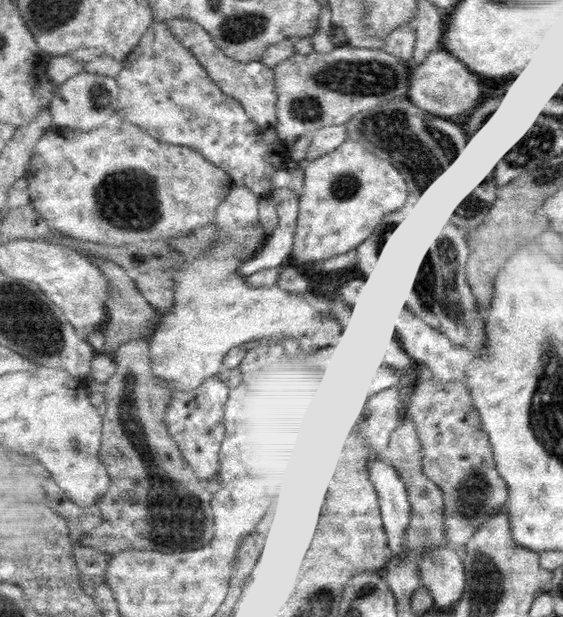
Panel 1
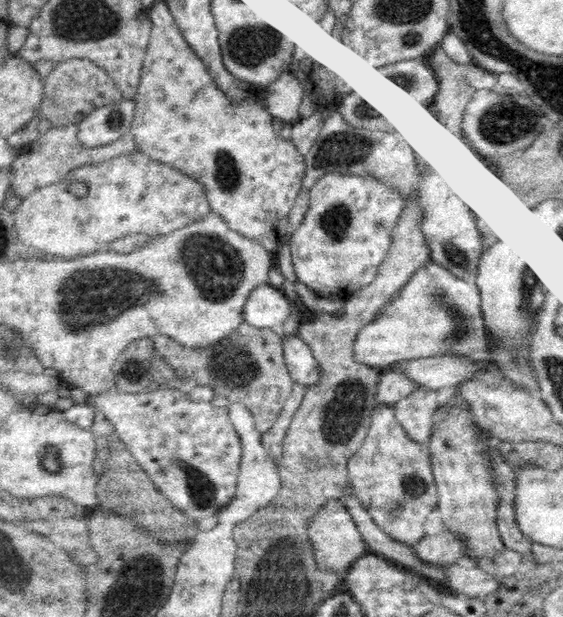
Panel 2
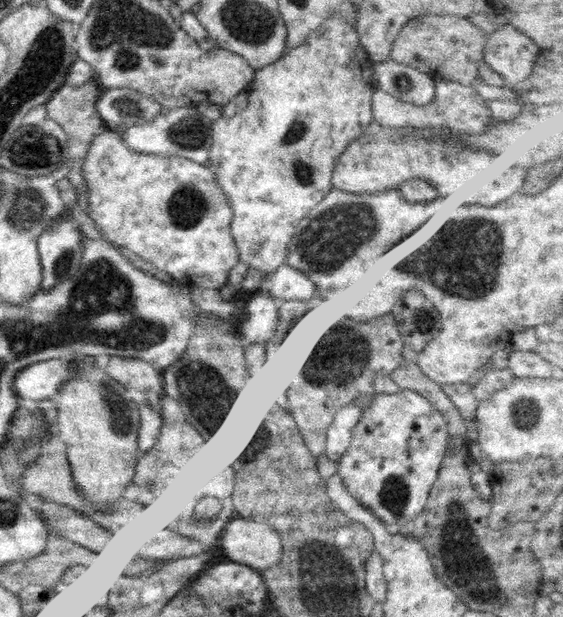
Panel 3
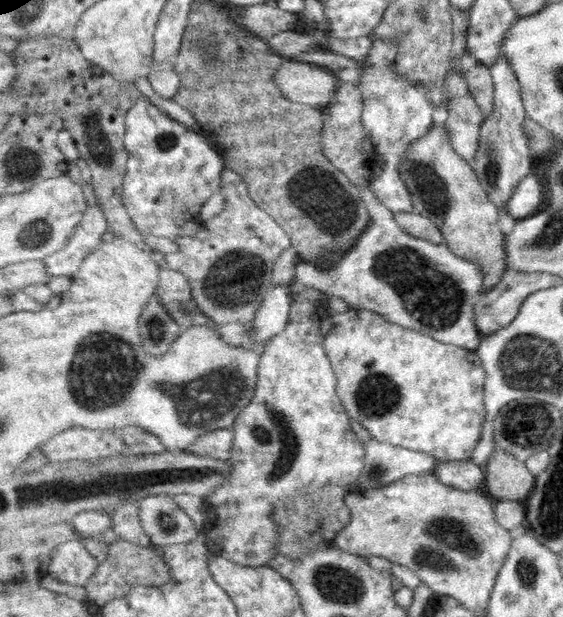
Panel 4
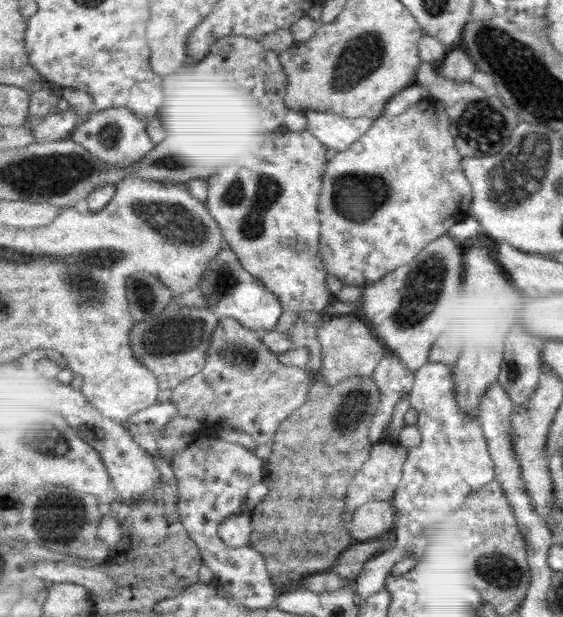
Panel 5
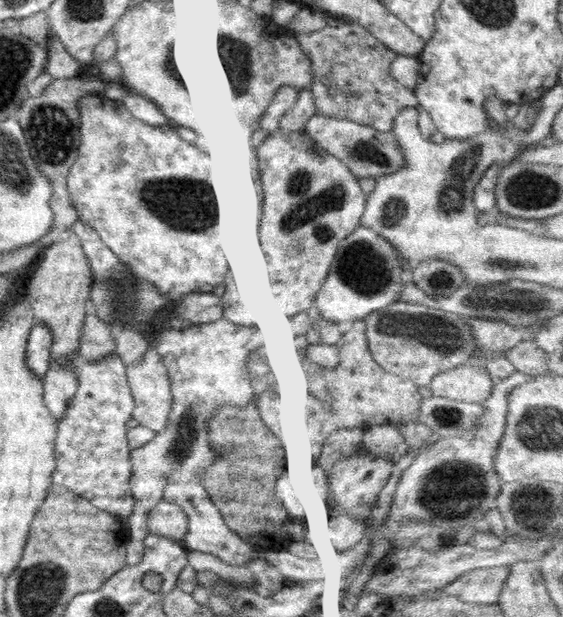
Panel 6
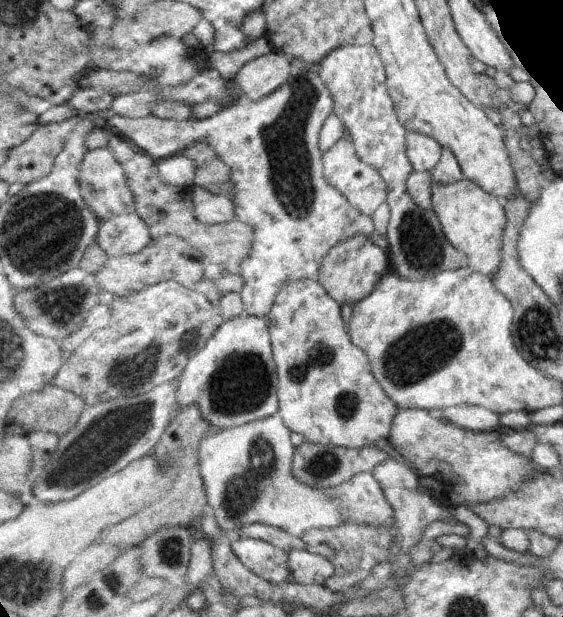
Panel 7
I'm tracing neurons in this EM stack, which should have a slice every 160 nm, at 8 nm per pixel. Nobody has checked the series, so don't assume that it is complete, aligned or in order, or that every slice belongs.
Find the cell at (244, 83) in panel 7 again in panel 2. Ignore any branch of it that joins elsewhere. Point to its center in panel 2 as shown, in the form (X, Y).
(336, 543)

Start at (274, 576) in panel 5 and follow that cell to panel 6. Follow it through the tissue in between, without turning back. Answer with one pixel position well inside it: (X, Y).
(243, 481)

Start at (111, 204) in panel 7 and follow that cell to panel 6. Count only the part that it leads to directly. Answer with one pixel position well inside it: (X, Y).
(345, 533)

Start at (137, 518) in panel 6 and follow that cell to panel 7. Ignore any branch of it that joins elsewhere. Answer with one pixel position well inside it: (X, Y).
(271, 148)

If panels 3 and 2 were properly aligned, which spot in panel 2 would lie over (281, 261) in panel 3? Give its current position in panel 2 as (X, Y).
(259, 280)

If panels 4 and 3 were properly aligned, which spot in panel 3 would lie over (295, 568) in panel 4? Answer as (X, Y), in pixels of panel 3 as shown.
(284, 32)

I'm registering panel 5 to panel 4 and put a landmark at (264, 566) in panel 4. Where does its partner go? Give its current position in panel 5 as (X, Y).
(198, 58)

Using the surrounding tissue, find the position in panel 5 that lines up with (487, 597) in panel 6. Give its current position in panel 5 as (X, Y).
(107, 604)

